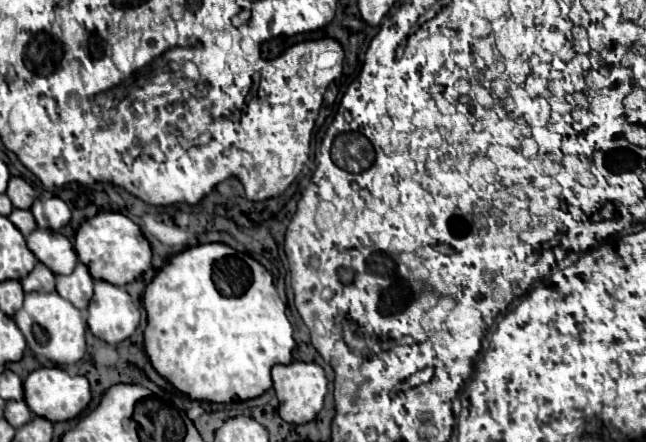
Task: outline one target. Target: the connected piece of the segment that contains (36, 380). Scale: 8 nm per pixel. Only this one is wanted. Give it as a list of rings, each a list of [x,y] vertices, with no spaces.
[[[38,368],[24,380],[24,398],[36,416],[50,422],[62,422],[76,418],[90,404],[90,384],[84,376],[70,376],[62,368]]]

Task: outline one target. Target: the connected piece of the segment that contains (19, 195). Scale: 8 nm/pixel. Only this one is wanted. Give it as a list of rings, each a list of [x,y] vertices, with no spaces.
[[[10,178],[8,182],[8,190],[6,190],[6,196],[10,198],[12,206],[14,208],[20,208],[20,210],[30,210],[32,202],[34,202],[34,190],[32,186],[28,186],[22,178]]]

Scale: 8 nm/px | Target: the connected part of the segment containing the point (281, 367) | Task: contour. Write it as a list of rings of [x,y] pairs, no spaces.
[[[290,362],[290,364],[276,364],[272,368],[272,382],[280,400],[278,406],[278,414],[282,420],[290,422],[290,424],[306,424],[310,420],[316,418],[316,414],[322,408],[324,396],[328,392],[328,380],[324,376],[322,366],[314,364],[314,362]]]

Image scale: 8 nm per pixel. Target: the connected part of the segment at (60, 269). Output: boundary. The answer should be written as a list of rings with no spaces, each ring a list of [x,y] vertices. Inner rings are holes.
[[[36,228],[28,234],[26,244],[30,244],[34,256],[54,274],[70,274],[78,262],[72,242],[60,232]]]

